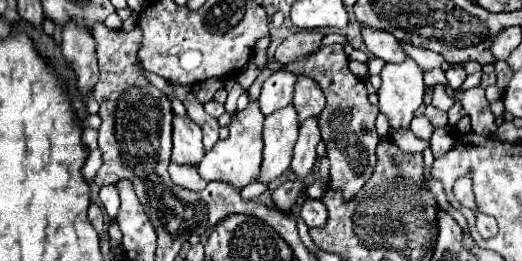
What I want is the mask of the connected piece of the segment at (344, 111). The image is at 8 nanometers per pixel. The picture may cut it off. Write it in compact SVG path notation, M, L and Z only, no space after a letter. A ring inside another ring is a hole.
M342 44L322 46L316 54L288 66L280 66L276 60L270 60L266 62L264 68L270 68L272 72L288 70L296 76L308 76L322 88L326 96L326 108L318 118L318 128L328 148L330 186L332 190L342 190L344 198L350 200L374 172L376 144L380 140L374 128L374 120L380 110L378 106L368 102L368 92L364 82L348 70L348 56L344 54L344 46Z

